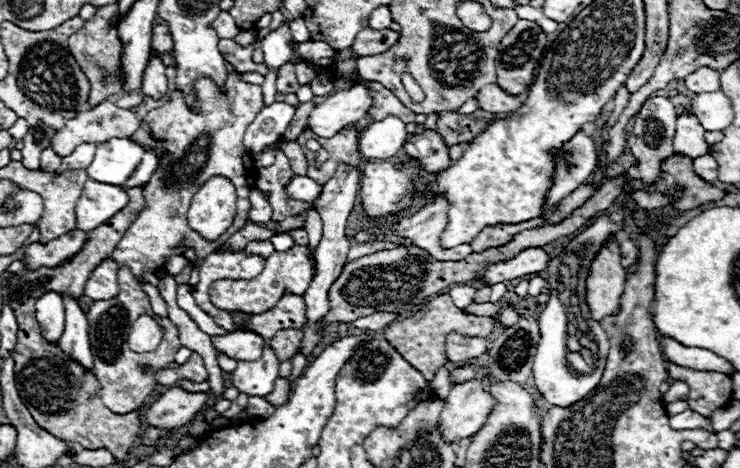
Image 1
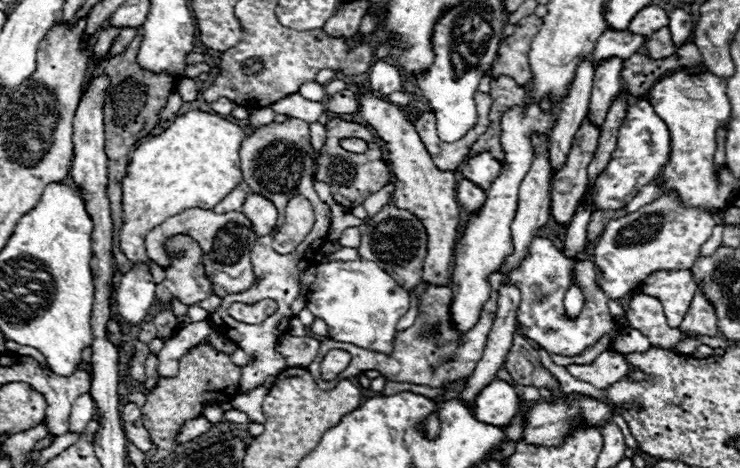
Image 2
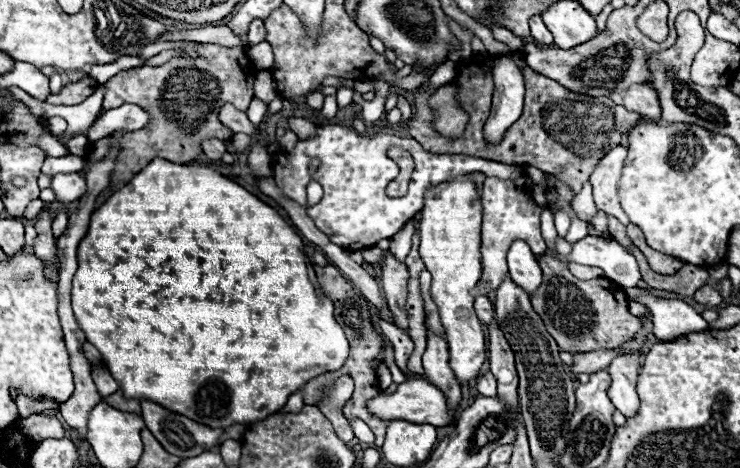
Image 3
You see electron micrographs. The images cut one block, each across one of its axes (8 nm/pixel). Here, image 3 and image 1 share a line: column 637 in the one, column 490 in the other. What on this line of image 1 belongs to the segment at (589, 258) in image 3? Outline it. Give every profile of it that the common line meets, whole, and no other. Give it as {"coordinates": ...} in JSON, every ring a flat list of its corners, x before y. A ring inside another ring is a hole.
{"coordinates":[[526,248,506,262,490,264,482,272,482,280,484,280,482,284,490,286,490,284,496,284,496,282,514,280,514,278,526,276,526,274,542,272,548,266,548,262,550,262,550,256,542,248]]}

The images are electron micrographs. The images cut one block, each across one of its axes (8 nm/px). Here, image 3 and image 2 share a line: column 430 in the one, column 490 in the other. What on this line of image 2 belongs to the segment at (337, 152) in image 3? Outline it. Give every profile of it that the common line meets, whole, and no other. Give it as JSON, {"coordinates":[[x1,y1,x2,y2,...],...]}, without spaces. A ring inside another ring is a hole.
{"coordinates":[[484,152,484,154,478,154,476,158,470,158,462,166,462,176,472,180,482,190,488,190,492,186,492,180,500,176,500,168,502,164,492,154]]}

